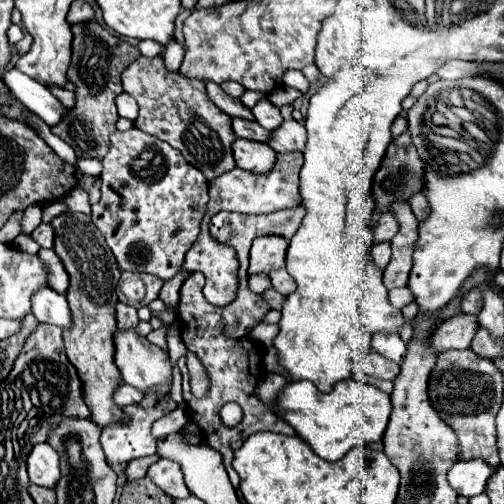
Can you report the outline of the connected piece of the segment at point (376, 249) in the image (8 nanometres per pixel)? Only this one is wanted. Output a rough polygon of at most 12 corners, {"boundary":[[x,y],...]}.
{"boundary":[[390,242],[372,246],[376,266],[386,268],[390,260]]}

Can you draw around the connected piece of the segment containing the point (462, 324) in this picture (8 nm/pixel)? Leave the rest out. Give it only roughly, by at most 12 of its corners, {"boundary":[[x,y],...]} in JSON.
{"boundary":[[478,316],[438,324],[430,336],[436,352],[470,348]]}

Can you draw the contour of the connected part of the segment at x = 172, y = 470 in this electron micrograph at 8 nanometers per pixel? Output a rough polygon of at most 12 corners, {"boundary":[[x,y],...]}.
{"boundary":[[162,458],[148,476],[172,498],[188,498],[178,462]]}

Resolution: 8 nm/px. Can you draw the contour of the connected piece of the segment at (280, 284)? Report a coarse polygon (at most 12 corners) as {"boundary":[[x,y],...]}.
{"boundary":[[286,268],[270,272],[274,290],[284,296],[296,290]]}

